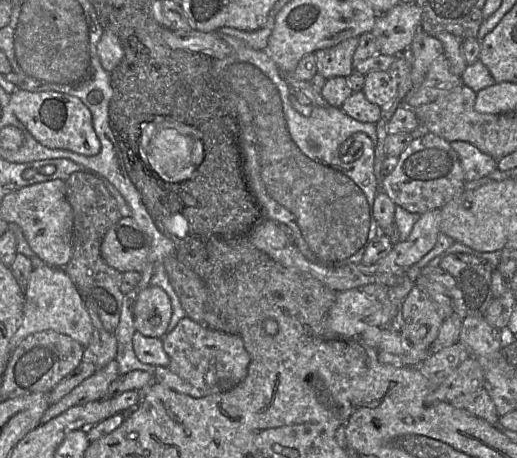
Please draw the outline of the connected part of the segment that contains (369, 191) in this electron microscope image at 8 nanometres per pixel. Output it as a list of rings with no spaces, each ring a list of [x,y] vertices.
[[[220,34],[220,37],[230,46],[231,53],[225,58],[214,59],[213,79],[215,80],[228,108],[235,113],[240,122],[241,132],[239,147],[242,156],[243,177],[251,196],[259,207],[261,215],[264,219],[273,220],[277,223],[287,225],[293,231],[295,245],[299,251],[309,261],[315,264],[334,268],[360,263],[370,242],[380,234],[379,227],[373,214],[374,200],[380,190],[380,182],[374,175],[375,145],[372,140],[368,141],[368,138],[365,137],[365,139],[361,141],[363,145],[362,156],[352,163],[344,163],[341,161],[339,157],[339,147],[356,132],[365,133],[370,139],[374,139],[374,128],[376,128],[376,124],[360,122],[345,114],[341,108],[333,106],[313,106],[311,116],[304,117],[292,107],[290,103],[290,94],[292,92],[291,87],[266,51],[252,49],[243,41],[229,35]]]

